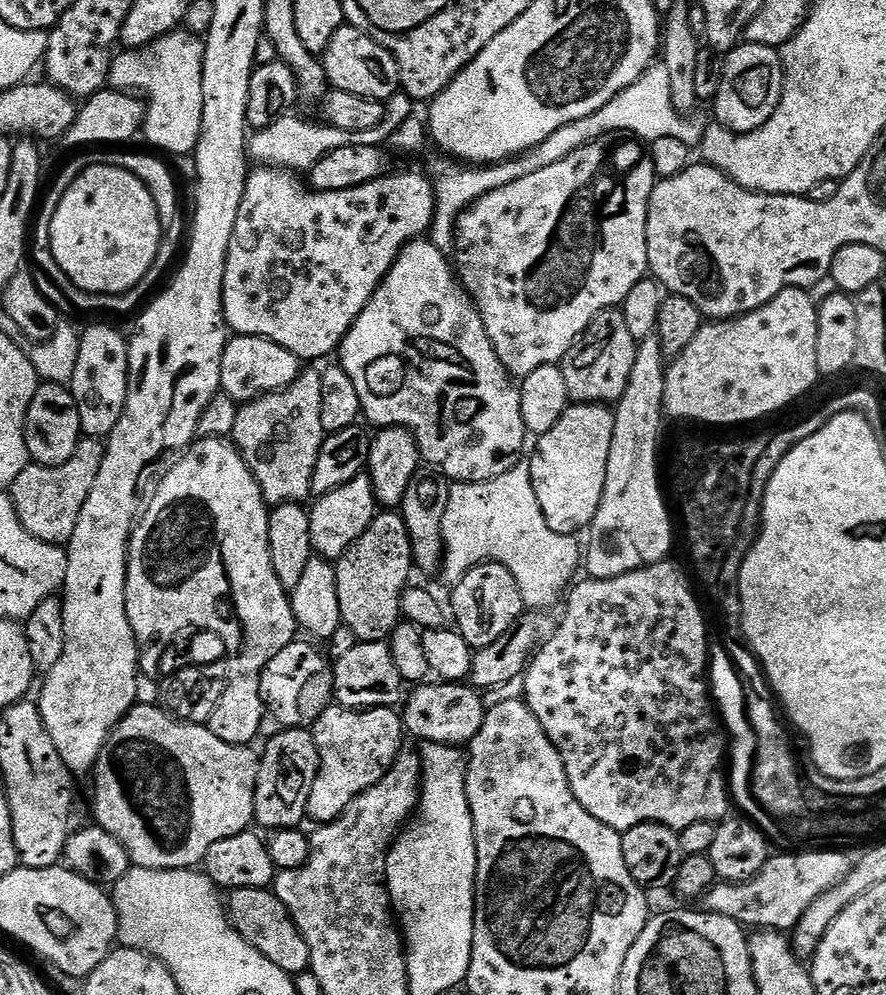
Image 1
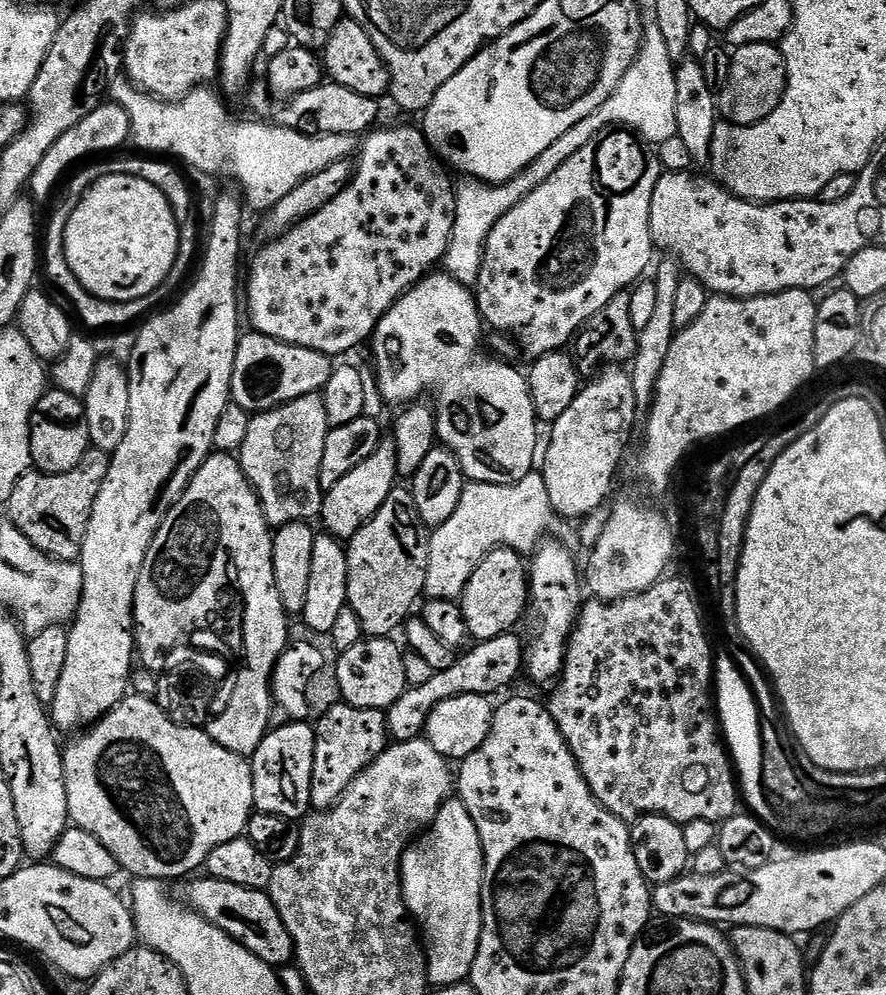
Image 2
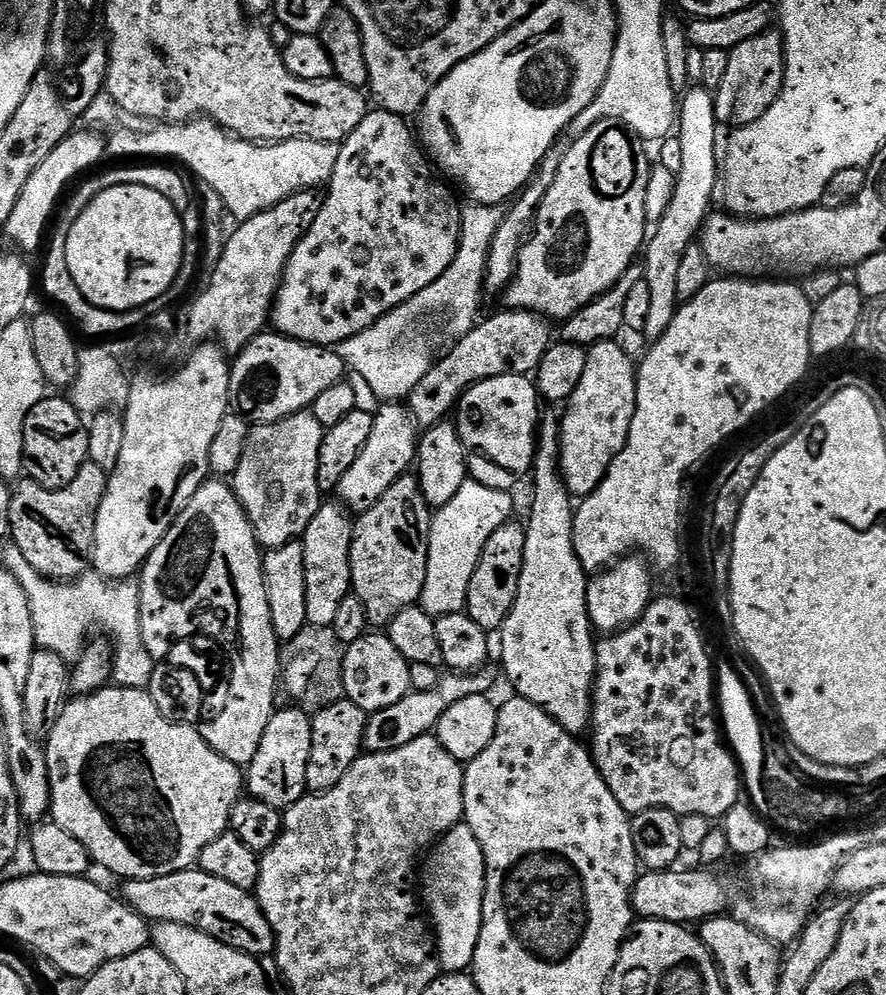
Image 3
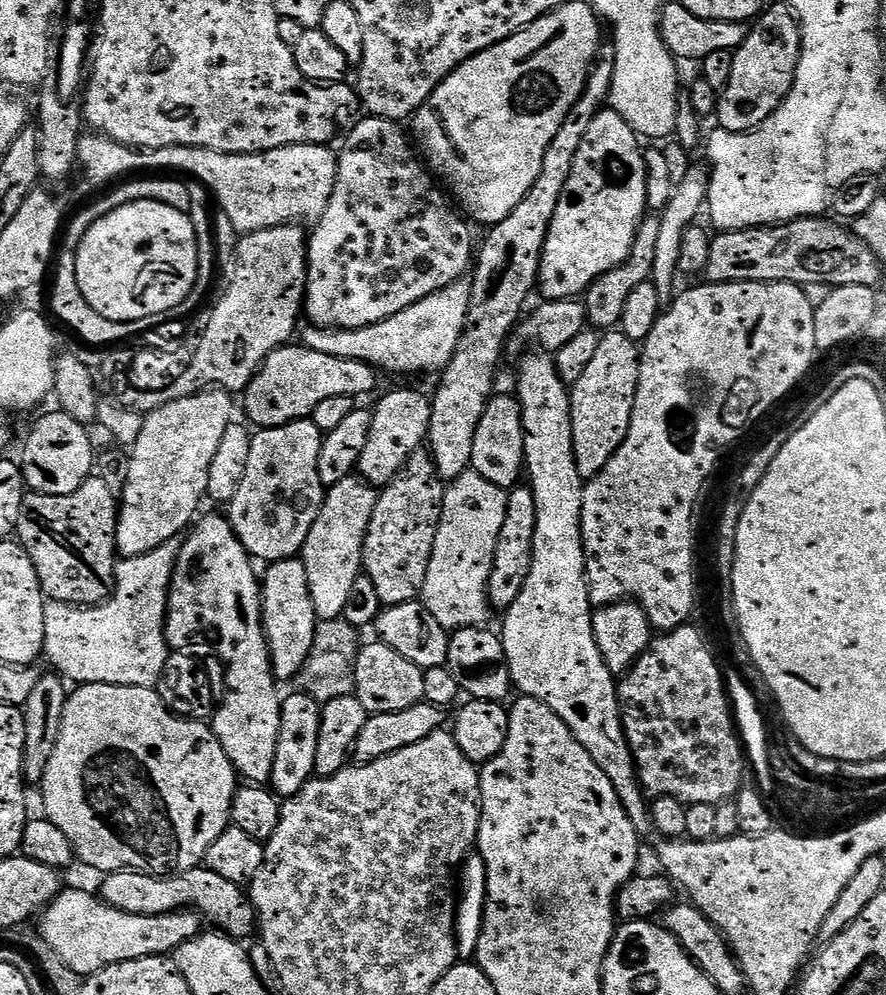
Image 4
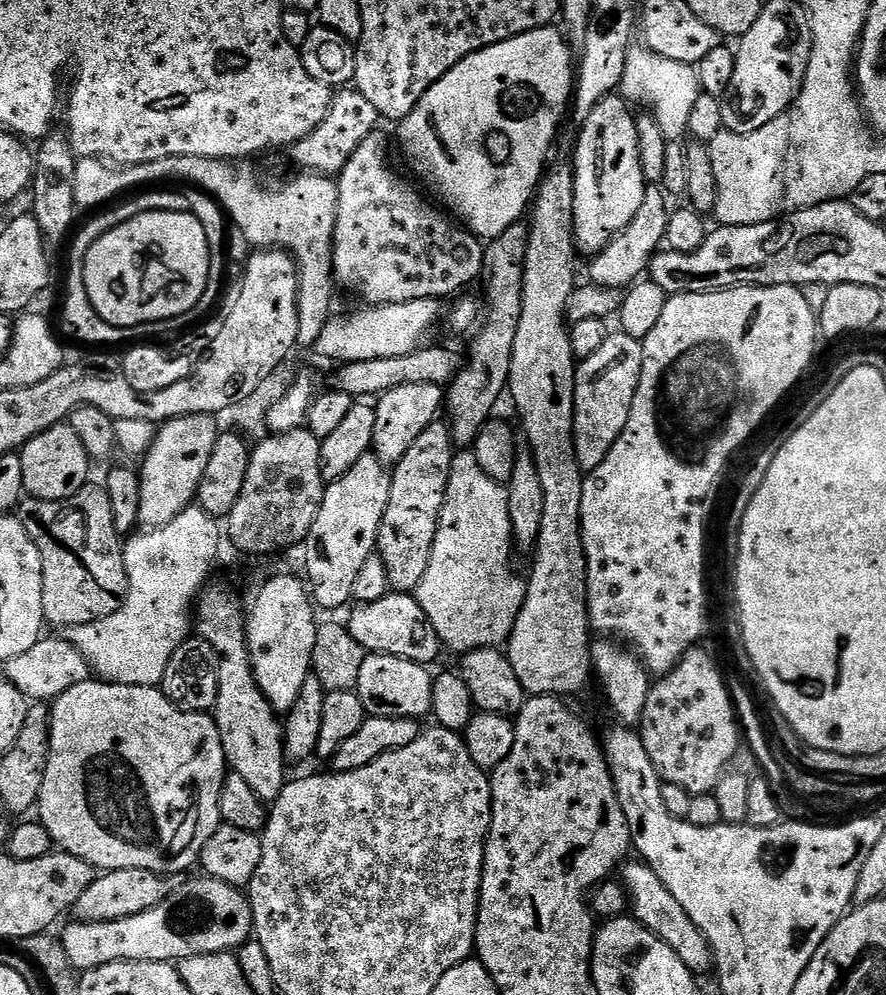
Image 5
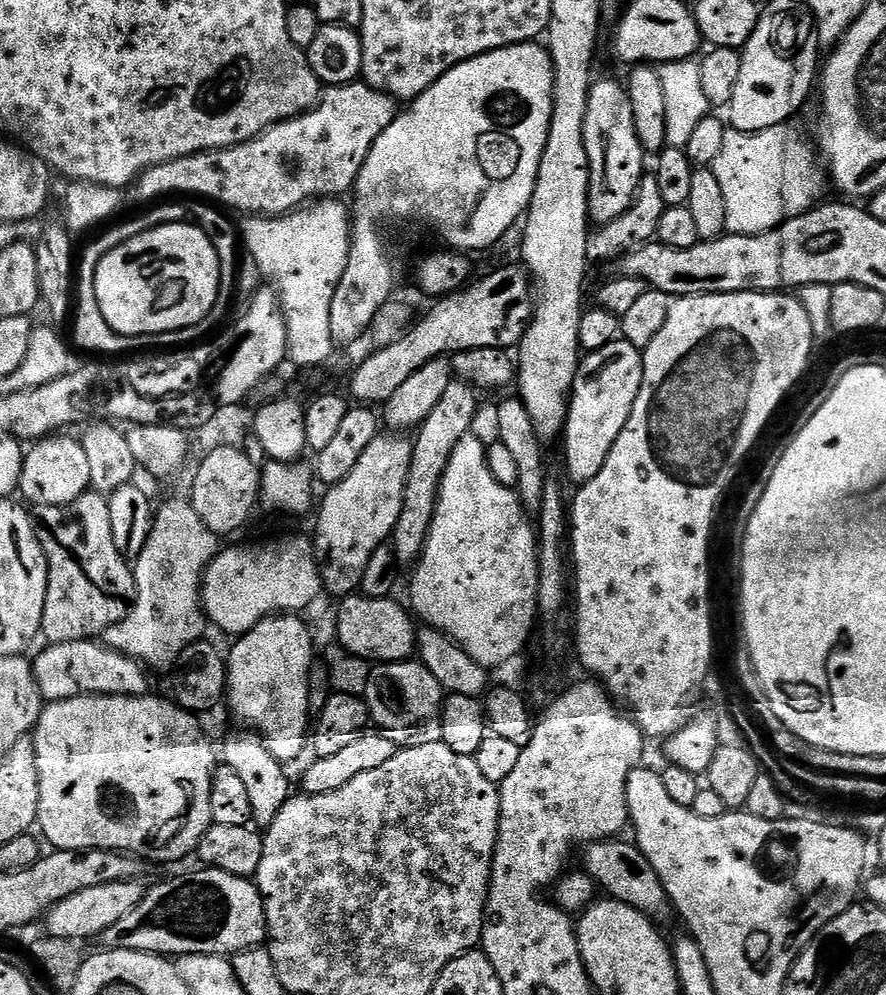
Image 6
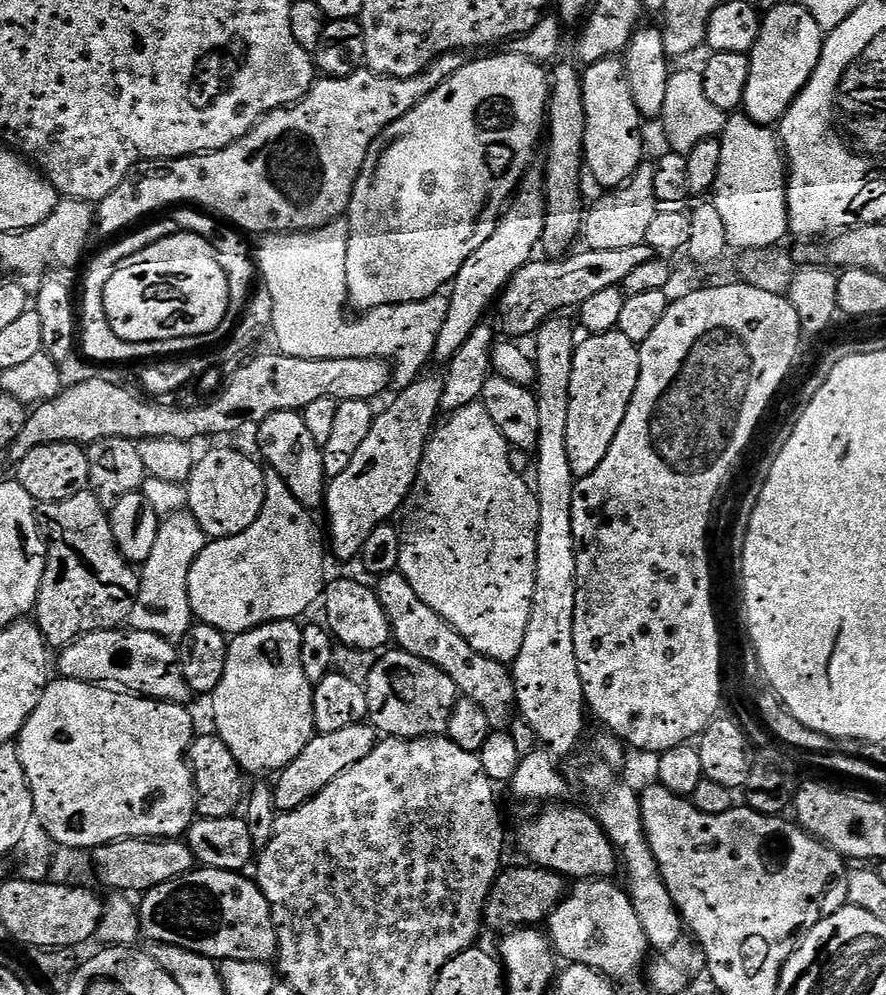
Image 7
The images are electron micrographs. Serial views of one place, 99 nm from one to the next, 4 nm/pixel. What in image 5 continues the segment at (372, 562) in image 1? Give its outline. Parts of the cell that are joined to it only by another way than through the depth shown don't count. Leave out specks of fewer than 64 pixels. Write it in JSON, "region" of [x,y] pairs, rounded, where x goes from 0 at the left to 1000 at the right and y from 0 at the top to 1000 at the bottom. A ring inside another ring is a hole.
{"region":[[[494,420],[471,442],[463,452],[441,471],[442,487],[436,517],[431,517],[431,529],[427,533],[424,555],[436,565],[438,590],[445,595],[468,596],[472,585],[485,569],[485,557],[497,524],[497,514],[503,501],[503,492],[510,475],[510,463],[517,457],[510,445],[510,432],[500,421]]]}

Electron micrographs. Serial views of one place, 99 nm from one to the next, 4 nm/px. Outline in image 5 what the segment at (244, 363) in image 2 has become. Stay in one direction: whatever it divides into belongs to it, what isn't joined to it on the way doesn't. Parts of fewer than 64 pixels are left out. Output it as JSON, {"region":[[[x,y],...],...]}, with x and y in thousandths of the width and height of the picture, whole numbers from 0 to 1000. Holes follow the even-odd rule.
{"region":[[[475,348],[463,356],[449,360],[422,360],[418,364],[400,364],[387,367],[379,378],[378,393],[389,394],[400,400],[428,400],[449,388],[474,388],[476,386],[509,386],[521,369],[520,359],[515,359],[506,350]]]}

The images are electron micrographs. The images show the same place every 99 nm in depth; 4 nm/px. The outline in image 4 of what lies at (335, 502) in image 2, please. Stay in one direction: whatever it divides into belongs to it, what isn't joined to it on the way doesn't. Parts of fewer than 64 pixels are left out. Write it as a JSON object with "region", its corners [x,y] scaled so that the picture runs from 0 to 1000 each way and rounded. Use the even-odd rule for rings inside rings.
{"region":[[[442,394],[431,399],[420,414],[418,440],[413,440],[413,452],[409,452],[405,477],[421,488],[439,486],[457,464],[475,453],[482,443],[486,415],[486,401],[474,394]]]}

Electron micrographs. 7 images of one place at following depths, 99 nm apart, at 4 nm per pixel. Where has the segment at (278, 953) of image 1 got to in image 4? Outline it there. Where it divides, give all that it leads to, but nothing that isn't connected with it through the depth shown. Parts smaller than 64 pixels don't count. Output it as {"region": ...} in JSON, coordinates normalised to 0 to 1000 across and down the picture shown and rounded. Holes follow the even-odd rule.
{"region":[[[229,870],[202,876],[200,880],[166,880],[164,876],[124,876],[116,881],[117,889],[111,899],[125,913],[138,915],[152,921],[186,921],[190,917],[220,915],[231,926],[235,925],[252,940],[267,947],[279,946],[279,941],[288,942],[291,937],[289,913],[281,897],[264,886],[242,878]]]}

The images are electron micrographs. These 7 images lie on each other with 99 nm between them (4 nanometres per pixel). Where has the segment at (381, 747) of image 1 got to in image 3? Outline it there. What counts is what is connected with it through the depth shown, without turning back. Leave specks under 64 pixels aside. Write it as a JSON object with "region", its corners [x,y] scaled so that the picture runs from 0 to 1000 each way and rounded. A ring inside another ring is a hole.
{"region":[[[391,702],[360,713],[352,720],[352,753],[345,772],[349,797],[367,796],[386,786],[391,774],[395,774],[395,770],[400,770],[402,763],[409,759],[415,721],[416,717],[400,710],[400,706]]]}

